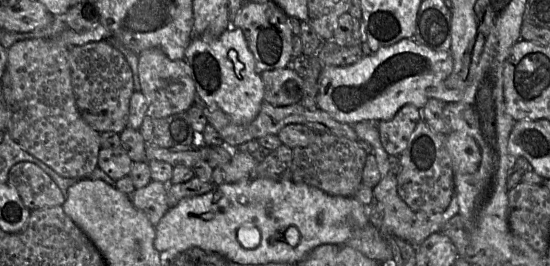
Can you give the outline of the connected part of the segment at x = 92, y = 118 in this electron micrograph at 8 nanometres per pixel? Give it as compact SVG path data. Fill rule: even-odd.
M106 41L90 42L85 45L69 48L69 64L71 69L72 87L75 95L76 105L82 118L99 133L111 131L120 134L127 127L130 99L135 91L132 70L123 54Z

